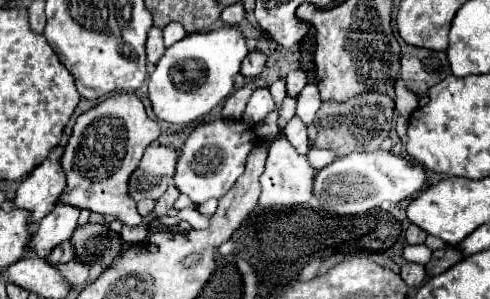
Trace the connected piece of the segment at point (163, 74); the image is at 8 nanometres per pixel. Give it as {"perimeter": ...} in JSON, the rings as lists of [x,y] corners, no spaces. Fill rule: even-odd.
{"perimeter":[[[238,28],[188,34],[166,50],[156,64],[156,70],[150,74],[148,96],[154,114],[170,124],[190,124],[208,114],[232,92],[234,76],[240,72],[240,64],[246,54],[246,38]]]}

